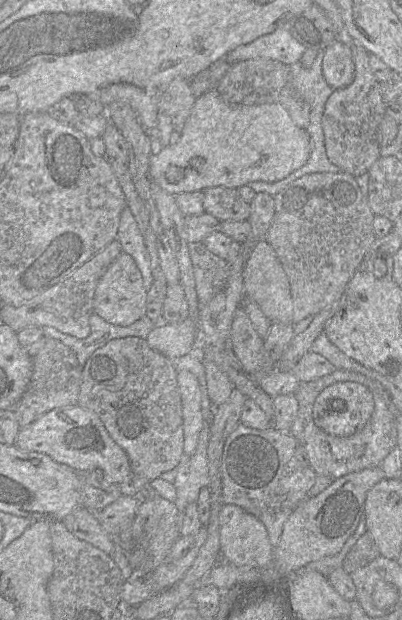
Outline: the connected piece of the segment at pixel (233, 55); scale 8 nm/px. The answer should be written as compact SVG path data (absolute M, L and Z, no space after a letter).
M287 22L272 33L237 47L226 56L226 60L230 66L240 61L258 58L278 61L285 65L293 65L300 61L306 50L291 35L289 22Z

